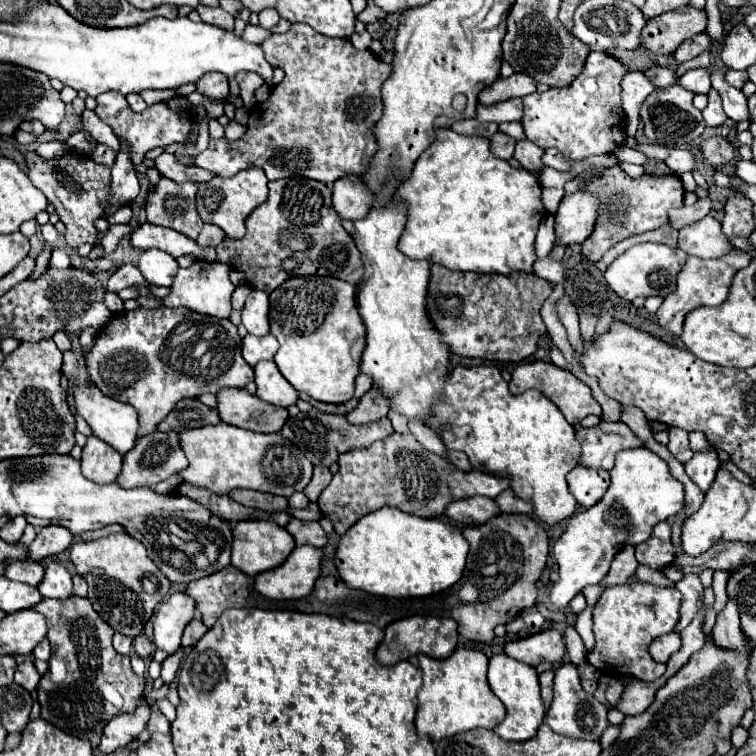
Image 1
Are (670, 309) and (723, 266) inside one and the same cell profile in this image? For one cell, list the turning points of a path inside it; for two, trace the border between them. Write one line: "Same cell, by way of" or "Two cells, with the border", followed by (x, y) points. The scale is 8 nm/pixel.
Same cell, by way of (687, 293)

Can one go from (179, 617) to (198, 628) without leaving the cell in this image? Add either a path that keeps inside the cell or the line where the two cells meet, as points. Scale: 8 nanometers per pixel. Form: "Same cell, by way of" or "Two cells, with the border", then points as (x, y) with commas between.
Two cells, with the border (181, 646), (181, 638), (184, 629), (186, 628), (186, 625), (188, 625), (188, 623), (190, 623), (190, 621), (192, 621), (192, 619), (194, 618)

